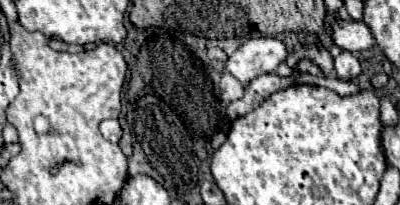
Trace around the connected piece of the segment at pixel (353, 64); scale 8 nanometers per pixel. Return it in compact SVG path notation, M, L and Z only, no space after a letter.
M341 50L341 52L335 56L335 72L337 72L337 76L343 78L343 80L357 78L357 76L361 74L359 60L357 60L349 50Z

